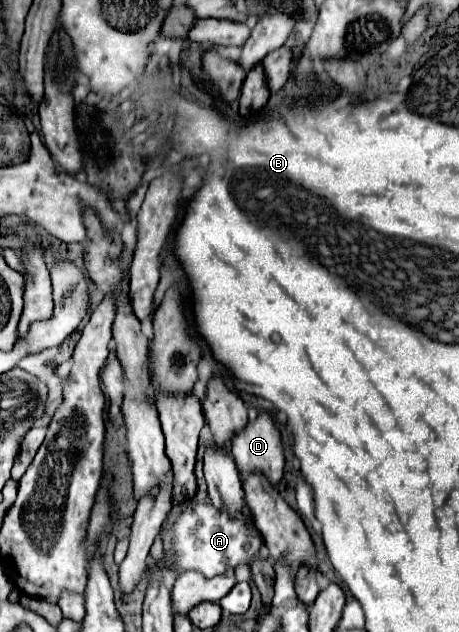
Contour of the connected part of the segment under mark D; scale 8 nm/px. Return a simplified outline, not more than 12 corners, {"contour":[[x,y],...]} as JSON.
{"contour":[[263,411],[231,439],[241,473],[259,469],[271,485],[285,455],[273,417]]}

